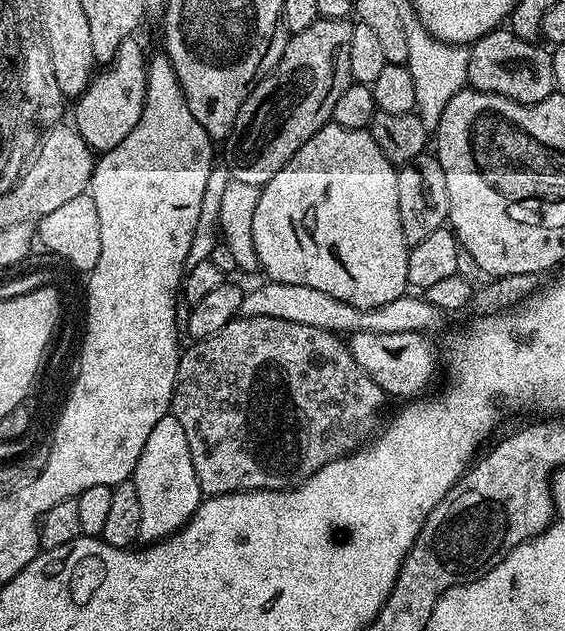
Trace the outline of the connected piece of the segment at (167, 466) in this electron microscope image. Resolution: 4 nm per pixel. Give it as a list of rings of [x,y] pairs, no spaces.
[[[167,415],[155,423],[143,451],[133,468],[131,478],[135,492],[139,494],[139,538],[142,542],[163,541],[177,533],[197,514],[203,494],[199,479],[195,479],[195,466],[191,464],[191,447],[187,447],[187,434],[179,419]]]

